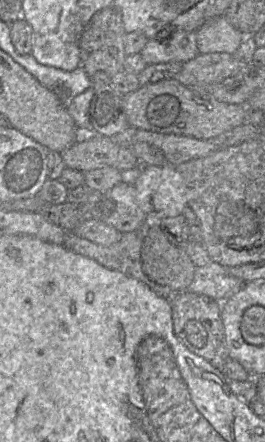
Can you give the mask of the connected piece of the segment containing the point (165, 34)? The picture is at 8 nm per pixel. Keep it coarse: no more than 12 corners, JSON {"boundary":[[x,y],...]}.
{"boundary":[[162,30],[140,55],[146,65],[186,63],[199,54],[196,32]]}

